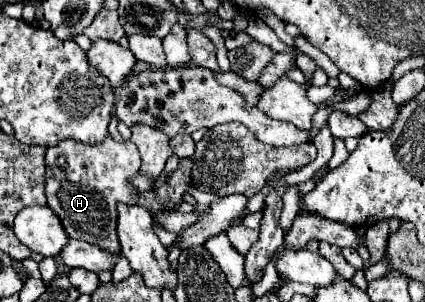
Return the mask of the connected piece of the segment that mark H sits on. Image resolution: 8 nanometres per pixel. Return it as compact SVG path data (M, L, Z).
M108 137L100 145L84 145L76 139L64 139L46 151L46 205L58 215L64 231L70 239L88 241L110 255L120 253L120 241L116 237L116 205L136 205L140 191L128 183L130 177L140 173L140 153L132 141L114 141Z

